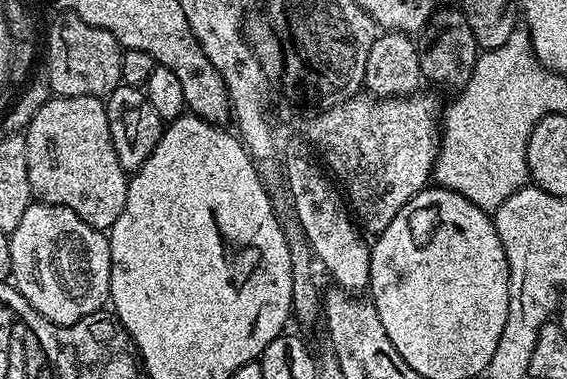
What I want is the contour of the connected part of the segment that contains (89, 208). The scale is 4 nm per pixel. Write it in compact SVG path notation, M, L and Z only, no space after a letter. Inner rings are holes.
M50 96L42 107L33 111L30 125L25 131L28 144L28 180L30 193L41 201L51 202L64 208L72 208L80 220L106 232L116 224L120 212L124 212L128 172L112 148L112 132L108 132L108 112L103 99L92 96L60 98Z

